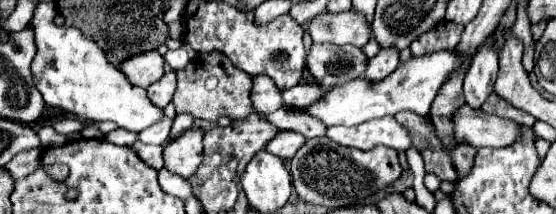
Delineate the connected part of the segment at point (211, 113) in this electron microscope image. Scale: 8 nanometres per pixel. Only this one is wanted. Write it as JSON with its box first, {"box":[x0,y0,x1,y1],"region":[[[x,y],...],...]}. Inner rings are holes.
{"box":[174,51,252,121],"region":[[[212,51],[206,55],[196,55],[188,67],[176,71],[178,75],[178,87],[174,93],[174,107],[176,113],[190,113],[192,117],[206,119],[206,121],[218,121],[220,117],[232,117],[242,119],[252,111],[250,105],[250,87],[252,77],[240,69],[234,67],[234,63],[220,51]],[[208,77],[216,77],[218,85],[214,89],[206,89]]]}

